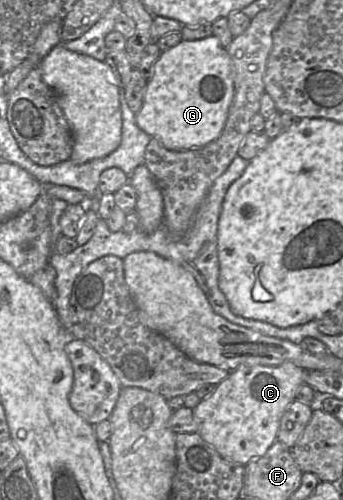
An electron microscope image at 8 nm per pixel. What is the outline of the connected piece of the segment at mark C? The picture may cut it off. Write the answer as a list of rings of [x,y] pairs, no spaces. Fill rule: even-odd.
[[[290,361],[277,366],[240,365],[215,388],[206,399],[200,400],[193,408],[193,416],[198,425],[198,434],[227,461],[245,466],[250,461],[263,456],[277,440],[277,432],[286,408],[295,400],[295,392],[304,384],[305,370]]]

